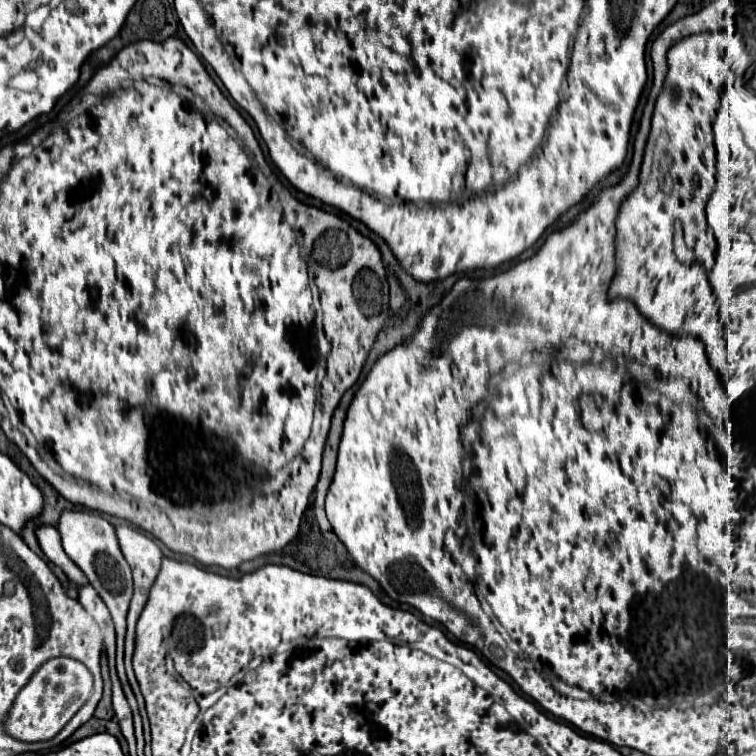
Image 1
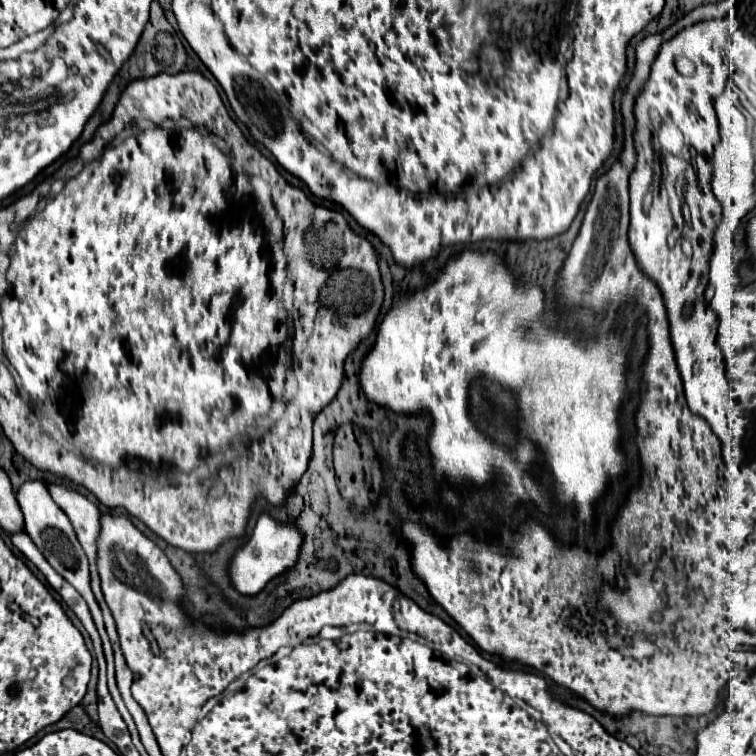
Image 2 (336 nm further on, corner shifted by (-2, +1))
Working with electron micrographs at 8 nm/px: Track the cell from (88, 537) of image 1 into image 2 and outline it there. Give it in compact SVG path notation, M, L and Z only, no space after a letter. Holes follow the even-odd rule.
M36 480L36 482L26 482L20 490L18 490L18 494L16 494L16 500L18 500L18 504L20 504L20 508L22 508L22 512L24 512L24 520L26 520L26 534L32 538L32 542L40 548L40 552L44 554L44 558L52 564L52 568L60 574L60 576L64 576L82 596L84 596L84 600L88 602L88 606L90 606L90 612L92 612L92 618L94 618L94 622L96 622L96 628L98 628L98 632L100 632L100 636L102 636L102 644L104 644L104 654L106 654L106 662L108 662L108 688L110 688L110 694L112 694L112 698L114 698L114 702L116 702L116 706L118 706L118 710L120 710L120 714L122 714L122 718L124 718L124 722L126 722L126 726L128 726L128 730L130 730L130 734L132 734L132 740L134 740L134 746L136 746L136 728L134 728L134 722L132 722L132 716L130 716L130 712L126 710L126 706L124 706L124 702L122 702L122 698L120 698L120 692L118 692L118 688L116 688L116 678L114 678L114 652L112 652L112 644L110 644L110 638L108 638L108 634L106 634L106 628L104 628L104 622L102 622L102 610L100 610L100 606L98 606L98 602L96 602L96 598L94 598L94 592L92 592L92 588L90 588L90 570L88 570L88 558L86 558L86 554L84 554L84 550L82 550L82 546L80 546L80 542L78 542L78 538L76 538L76 532L74 532L74 528L72 528L72 522L68 520L68 516L64 514L64 510L60 510L60 506L52 500L52 496L48 494L48 488L46 488L46 484L44 482L40 482L40 480Z

